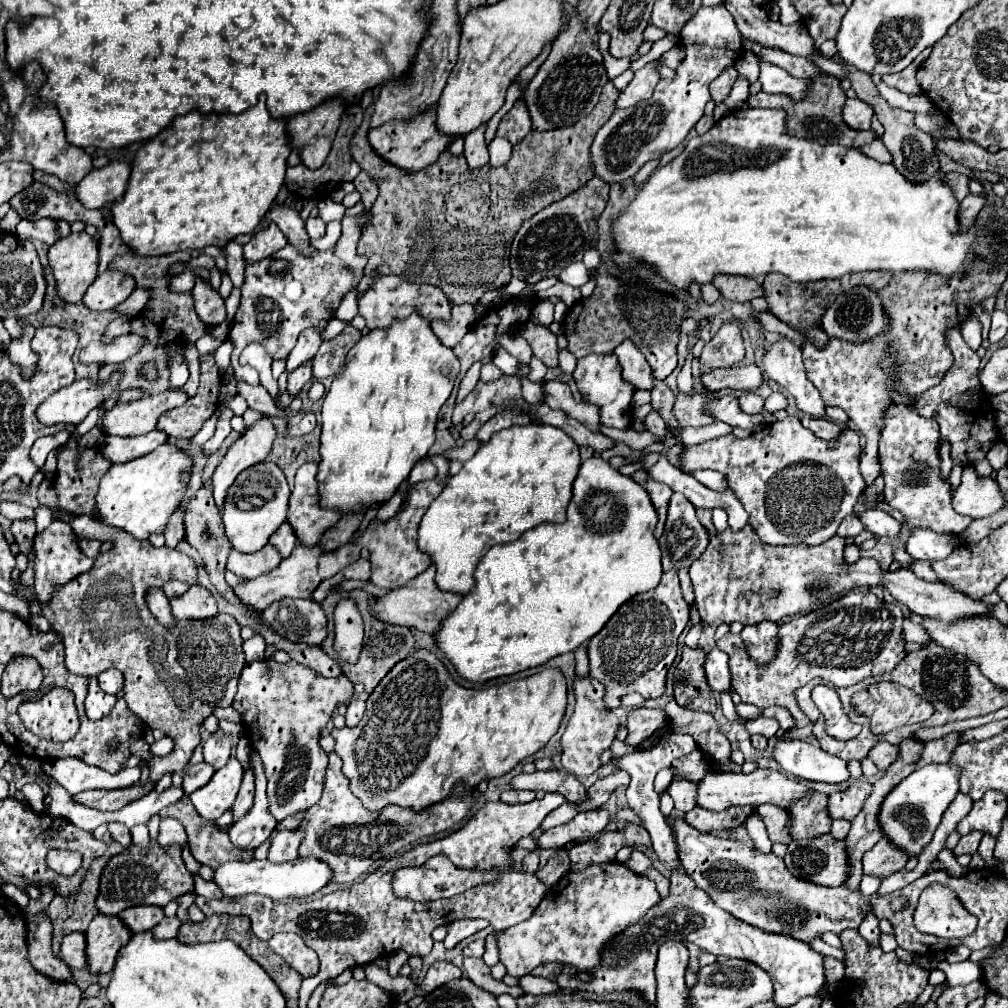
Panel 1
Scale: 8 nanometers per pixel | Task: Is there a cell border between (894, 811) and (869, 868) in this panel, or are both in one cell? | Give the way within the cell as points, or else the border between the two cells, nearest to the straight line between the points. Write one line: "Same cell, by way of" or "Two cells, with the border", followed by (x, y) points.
Two cells, with the border (883, 837), (891, 841), (893, 845), (896, 845), (896, 848), (899, 848), (900, 850), (907, 852), (909, 857)

